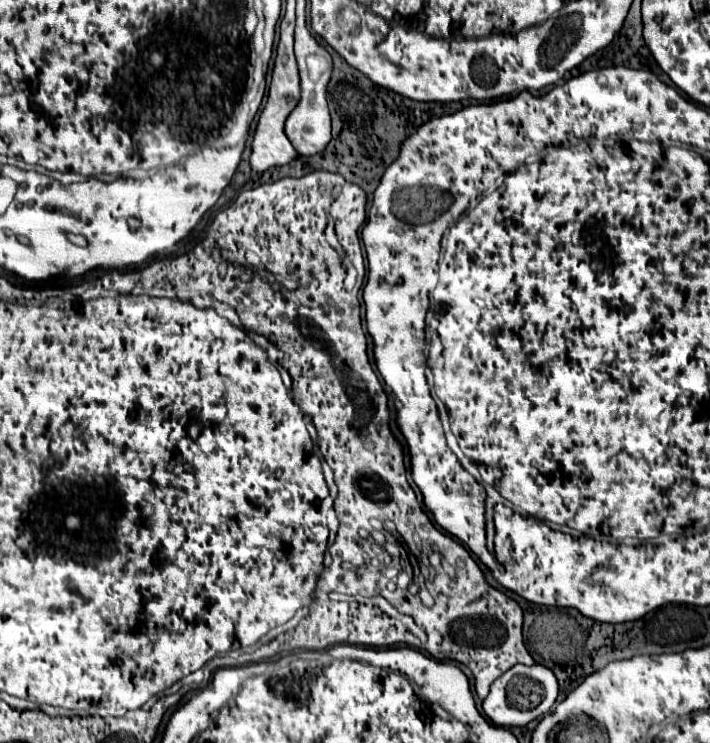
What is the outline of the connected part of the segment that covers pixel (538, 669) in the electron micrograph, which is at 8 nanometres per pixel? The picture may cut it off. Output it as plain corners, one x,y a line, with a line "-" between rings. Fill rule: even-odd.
515,665
493,681
489,695
483,699
483,711
499,727
525,727
527,723
551,713
557,695
559,685
551,669
543,665

